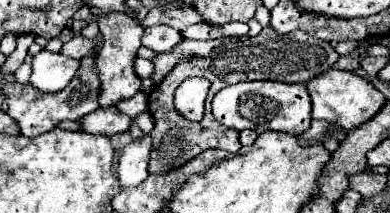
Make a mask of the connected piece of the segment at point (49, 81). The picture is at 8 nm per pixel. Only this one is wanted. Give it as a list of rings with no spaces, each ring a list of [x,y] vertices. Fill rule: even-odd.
[[[40,50],[32,60],[30,84],[42,92],[58,92],[72,80],[78,66],[80,60]]]

